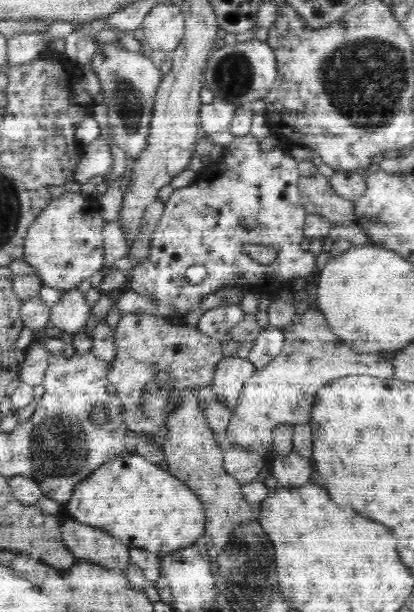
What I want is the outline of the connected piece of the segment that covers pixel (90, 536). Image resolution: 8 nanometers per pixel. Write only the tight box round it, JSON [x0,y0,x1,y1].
[61,517,130,573]

